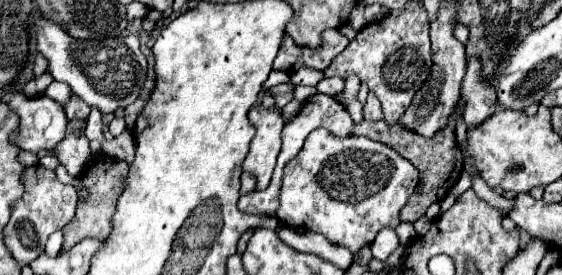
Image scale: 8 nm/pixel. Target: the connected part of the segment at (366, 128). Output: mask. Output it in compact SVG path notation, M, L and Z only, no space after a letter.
M456 112L452 114L452 120L448 122L448 128L444 132L438 132L432 140L424 140L422 136L416 136L414 132L408 132L400 124L388 126L384 122L368 122L368 120L362 120L352 130L352 136L366 136L370 140L376 140L376 142L388 146L388 148L394 148L402 158L410 160L418 168L418 172L422 174L422 192L420 194L414 192L412 200L408 200L406 208L402 210L402 220L404 222L416 222L420 216L424 216L430 204L440 202L452 190L452 186L456 184L460 172L464 170L464 166L462 166L462 154L456 150L454 120L456 120Z

